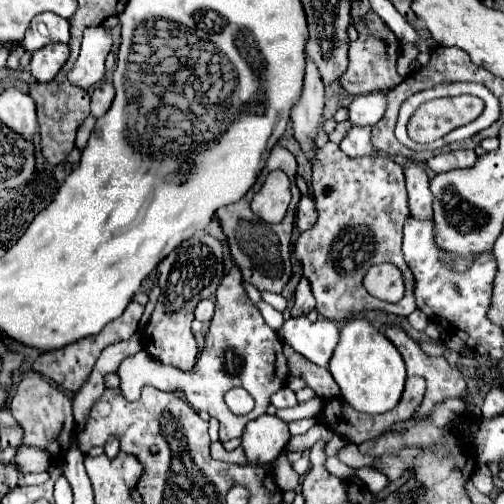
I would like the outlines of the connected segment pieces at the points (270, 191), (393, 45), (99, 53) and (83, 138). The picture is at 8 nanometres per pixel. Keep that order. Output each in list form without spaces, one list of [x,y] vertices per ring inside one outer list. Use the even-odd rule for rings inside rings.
[[[273,170],[267,174],[261,190],[251,200],[251,210],[269,222],[279,222],[285,216],[289,206],[291,192],[289,192],[289,178],[281,170]]]
[[[367,12],[361,20],[367,24],[363,28],[355,28],[359,32],[359,40],[351,42],[349,46],[349,70],[345,76],[353,74],[353,80],[339,80],[341,88],[349,92],[351,96],[361,96],[361,94],[371,94],[379,90],[391,90],[397,86],[403,78],[395,72],[397,68],[397,58],[399,58],[399,42],[395,34],[383,24],[383,20],[375,12]]]
[[[103,26],[85,30],[81,54],[73,70],[67,74],[69,82],[83,90],[91,90],[105,76],[105,56],[109,54],[109,50],[111,50],[109,30],[105,30]]]
[[[89,116],[89,118],[81,124],[81,128],[79,128],[79,132],[77,132],[77,148],[83,148],[83,146],[87,144],[89,136],[91,136],[91,132],[93,132],[93,128],[95,128],[95,122],[97,122],[97,118]]]

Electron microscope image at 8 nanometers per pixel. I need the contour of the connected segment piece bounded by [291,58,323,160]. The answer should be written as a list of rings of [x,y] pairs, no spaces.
[[[305,58],[305,80],[303,92],[297,104],[291,108],[291,122],[295,128],[295,138],[303,146],[305,154],[315,156],[313,152],[313,138],[317,128],[321,128],[321,114],[323,114],[323,82],[317,70],[317,64],[311,58]]]

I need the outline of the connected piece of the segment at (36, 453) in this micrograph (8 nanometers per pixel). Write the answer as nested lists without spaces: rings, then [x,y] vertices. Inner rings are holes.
[[[21,446],[17,456],[13,458],[13,464],[25,474],[25,472],[45,472],[51,466],[47,450],[35,448],[35,446]]]

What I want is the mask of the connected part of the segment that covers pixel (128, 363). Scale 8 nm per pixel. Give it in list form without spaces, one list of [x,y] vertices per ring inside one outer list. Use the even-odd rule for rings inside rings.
[[[233,268],[215,292],[215,316],[205,336],[205,348],[199,354],[197,364],[191,372],[179,372],[173,366],[161,366],[157,360],[149,358],[143,350],[135,356],[125,358],[119,368],[117,376],[121,380],[119,390],[127,400],[137,400],[141,386],[151,384],[165,392],[181,390],[187,396],[187,402],[199,412],[205,410],[213,418],[219,420],[219,440],[227,442],[231,438],[241,438],[243,428],[249,420],[255,420],[267,412],[271,396],[279,392],[287,378],[289,378],[289,364],[283,354],[283,342],[277,338],[277,332],[265,324],[259,310],[251,304],[247,292],[241,286],[241,272]],[[241,386],[255,398],[255,408],[247,416],[235,416],[227,408],[223,396],[227,390]]]

